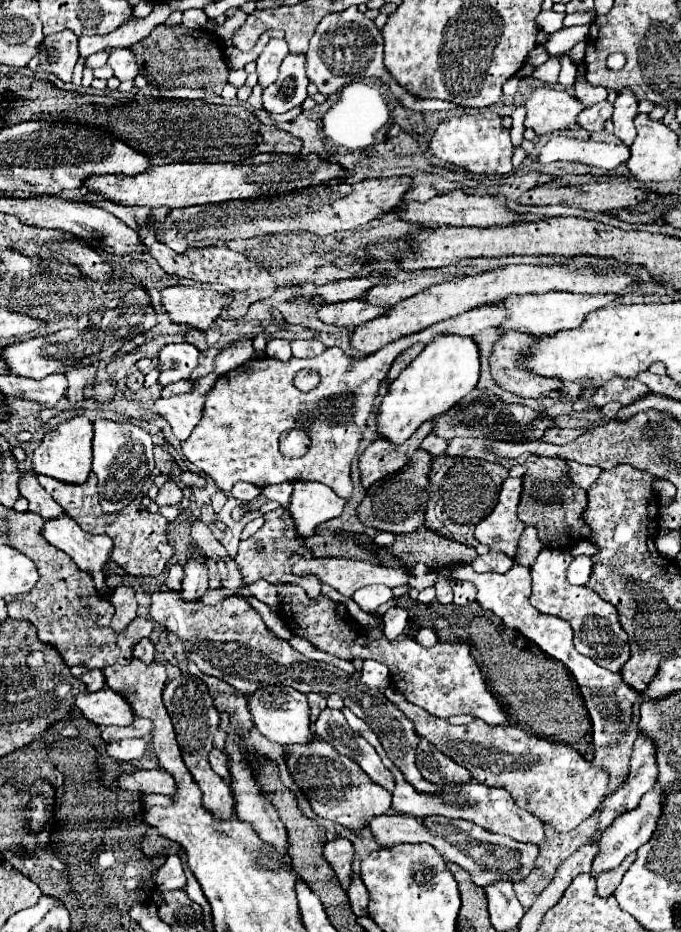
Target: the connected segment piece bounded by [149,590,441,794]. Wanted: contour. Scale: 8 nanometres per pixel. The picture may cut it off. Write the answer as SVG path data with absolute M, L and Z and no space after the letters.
M153 592L151 594L151 618L157 620L161 626L165 626L169 632L177 634L183 644L187 658L197 664L197 668L203 674L215 676L227 684L231 684L235 690L243 694L253 694L257 688L269 686L269 684L281 684L291 686L303 694L319 692L319 694L339 694L345 700L345 706L365 720L369 728L379 736L387 756L395 766L403 772L407 782L421 794L439 794L441 788L423 780L415 766L415 748L419 744L419 738L415 736L413 722L395 706L391 704L381 690L371 690L369 686L363 686L363 682L357 676L351 676L331 664L315 662L309 658L303 658L297 650L289 646L289 642L275 638L263 626L263 620L255 610L251 610L251 604L241 596L225 598L217 606L205 606L205 604L187 604L179 600L177 592Z

